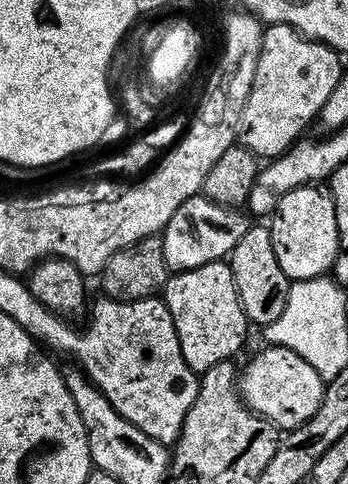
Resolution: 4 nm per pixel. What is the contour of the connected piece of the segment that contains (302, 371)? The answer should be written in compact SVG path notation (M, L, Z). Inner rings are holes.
M271 344L265 347L261 354L249 360L245 370L243 367L238 378L240 396L248 409L267 418L281 431L291 432L318 412L324 400L326 382L313 366L298 356L298 352Z

